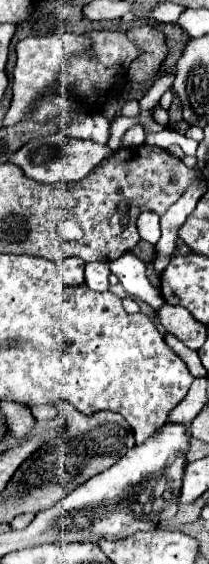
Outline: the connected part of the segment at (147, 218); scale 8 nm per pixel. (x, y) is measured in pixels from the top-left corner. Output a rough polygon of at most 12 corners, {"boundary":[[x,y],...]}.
{"boundary":[[145,211],[137,219],[139,235],[155,245],[161,237],[159,215]]}

